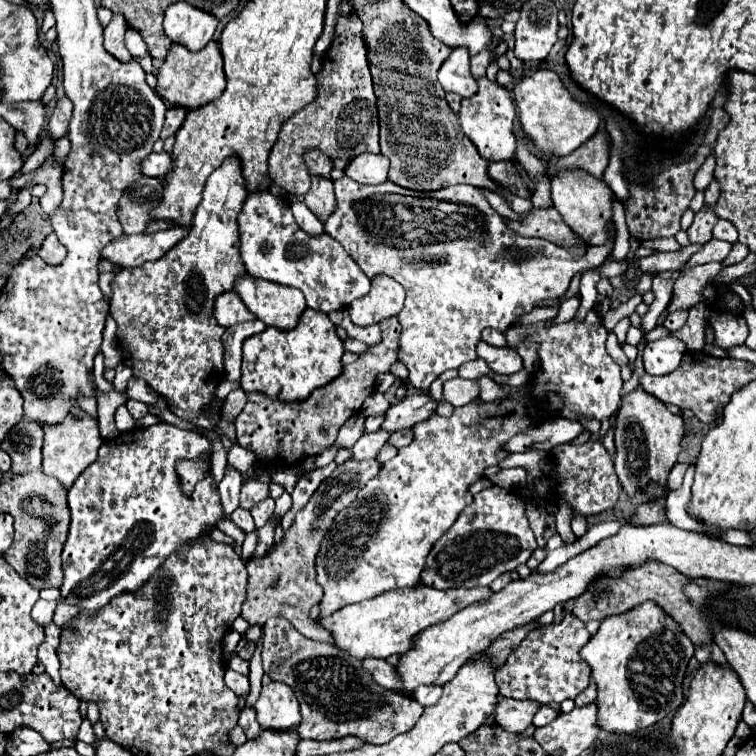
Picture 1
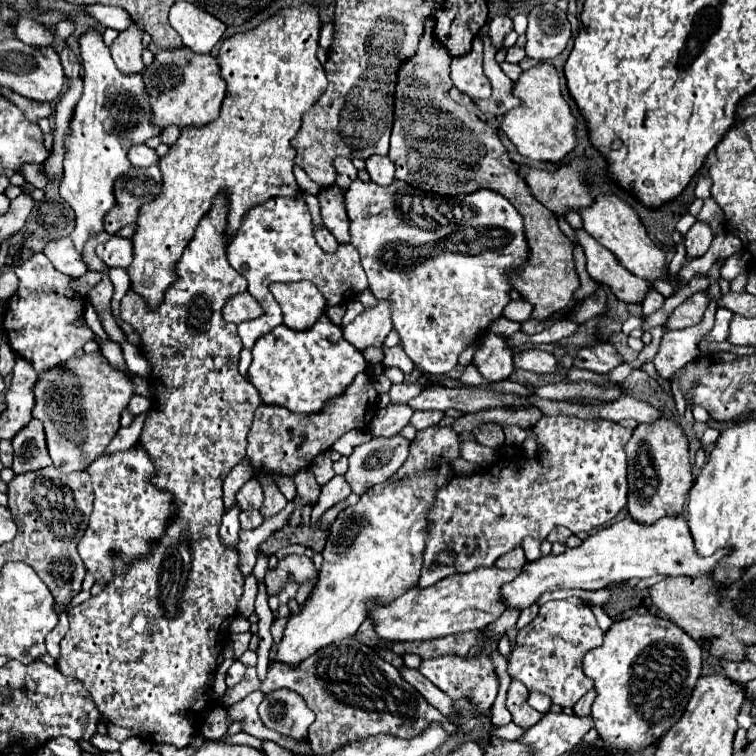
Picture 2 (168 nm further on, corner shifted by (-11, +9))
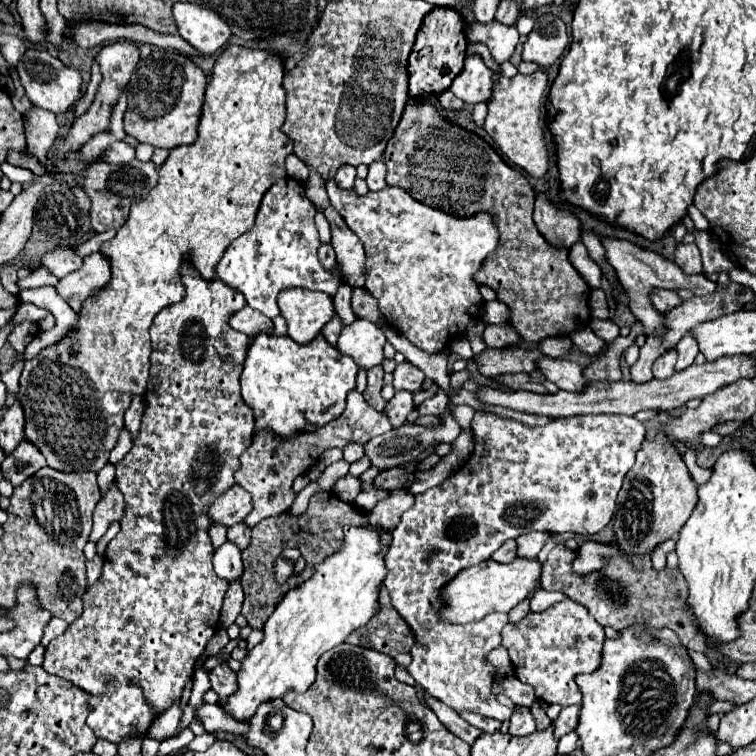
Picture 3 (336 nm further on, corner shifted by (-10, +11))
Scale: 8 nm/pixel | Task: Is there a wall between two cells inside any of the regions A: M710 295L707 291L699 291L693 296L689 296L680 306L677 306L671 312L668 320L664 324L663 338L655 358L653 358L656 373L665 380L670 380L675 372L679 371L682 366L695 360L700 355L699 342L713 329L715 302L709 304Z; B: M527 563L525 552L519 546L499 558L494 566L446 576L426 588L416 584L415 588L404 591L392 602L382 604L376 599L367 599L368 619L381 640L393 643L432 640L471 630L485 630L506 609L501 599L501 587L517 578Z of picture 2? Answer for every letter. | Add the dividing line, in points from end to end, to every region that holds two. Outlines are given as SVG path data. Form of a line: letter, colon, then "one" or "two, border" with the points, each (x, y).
A: two, border (708, 303), (700, 321), (686, 327), (665, 329)
B: two, border (494, 566), (496, 565), (504, 569), (521, 569)

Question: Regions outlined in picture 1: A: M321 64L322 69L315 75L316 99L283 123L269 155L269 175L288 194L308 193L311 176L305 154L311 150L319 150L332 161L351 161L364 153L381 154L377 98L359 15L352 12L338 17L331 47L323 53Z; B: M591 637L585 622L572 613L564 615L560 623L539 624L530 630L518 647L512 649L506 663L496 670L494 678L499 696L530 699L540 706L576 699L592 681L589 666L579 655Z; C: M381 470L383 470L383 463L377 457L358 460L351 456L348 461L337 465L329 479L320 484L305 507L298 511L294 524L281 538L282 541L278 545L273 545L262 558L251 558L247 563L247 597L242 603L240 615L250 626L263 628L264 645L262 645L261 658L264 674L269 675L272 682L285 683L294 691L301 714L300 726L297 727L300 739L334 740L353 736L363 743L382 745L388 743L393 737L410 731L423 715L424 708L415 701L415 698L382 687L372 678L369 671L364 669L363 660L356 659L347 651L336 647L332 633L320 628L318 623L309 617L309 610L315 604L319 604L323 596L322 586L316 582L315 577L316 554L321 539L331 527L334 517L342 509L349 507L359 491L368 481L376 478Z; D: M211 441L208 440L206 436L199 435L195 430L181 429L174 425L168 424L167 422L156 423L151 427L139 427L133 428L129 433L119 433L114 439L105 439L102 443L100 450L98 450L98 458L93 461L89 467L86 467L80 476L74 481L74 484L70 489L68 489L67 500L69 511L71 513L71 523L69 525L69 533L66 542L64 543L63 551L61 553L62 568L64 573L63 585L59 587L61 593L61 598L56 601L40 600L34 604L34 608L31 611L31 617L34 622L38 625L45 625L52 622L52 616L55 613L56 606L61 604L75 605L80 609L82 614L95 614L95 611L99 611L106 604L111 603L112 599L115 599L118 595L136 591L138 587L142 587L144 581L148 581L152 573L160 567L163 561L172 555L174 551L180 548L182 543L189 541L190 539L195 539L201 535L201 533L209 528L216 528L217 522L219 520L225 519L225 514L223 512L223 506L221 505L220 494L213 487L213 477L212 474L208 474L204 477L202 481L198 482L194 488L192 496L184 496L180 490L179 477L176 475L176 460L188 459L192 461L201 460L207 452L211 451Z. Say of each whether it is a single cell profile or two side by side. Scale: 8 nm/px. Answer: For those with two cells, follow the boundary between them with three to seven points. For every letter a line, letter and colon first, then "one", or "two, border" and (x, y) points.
A: one
B: one
C: two, border (261, 626), (272, 616), (281, 615), (302, 635), (314, 640), (334, 644)
D: one

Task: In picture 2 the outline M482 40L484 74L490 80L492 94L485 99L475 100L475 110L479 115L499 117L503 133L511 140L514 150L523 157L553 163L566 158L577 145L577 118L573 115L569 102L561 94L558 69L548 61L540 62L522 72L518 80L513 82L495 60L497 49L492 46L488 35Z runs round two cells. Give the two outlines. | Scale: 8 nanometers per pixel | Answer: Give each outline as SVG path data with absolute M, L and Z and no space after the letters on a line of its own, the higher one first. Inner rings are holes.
M485 35L484 45L484 74L490 80L492 94L485 99L474 101L475 110L479 115L503 117L509 110L520 106L520 98L514 95L515 83L501 70L495 60L497 49L492 46L490 38Z
M548 61L522 72L514 82L514 95L520 98L520 106L499 118L500 127L511 140L514 150L533 161L558 162L566 158L577 145L577 118L561 94L559 79L558 69Z

